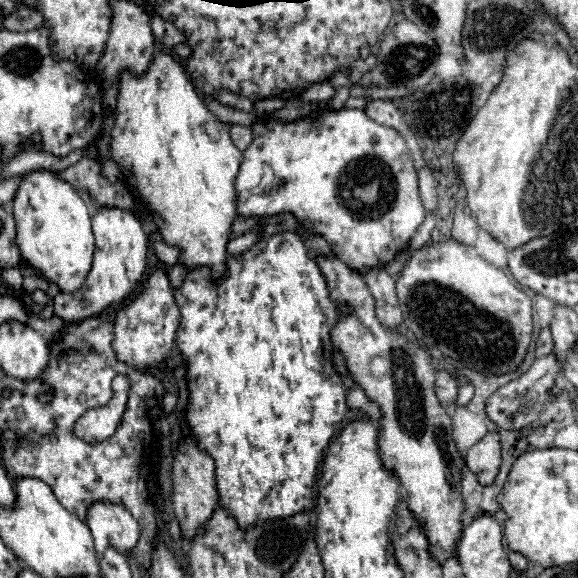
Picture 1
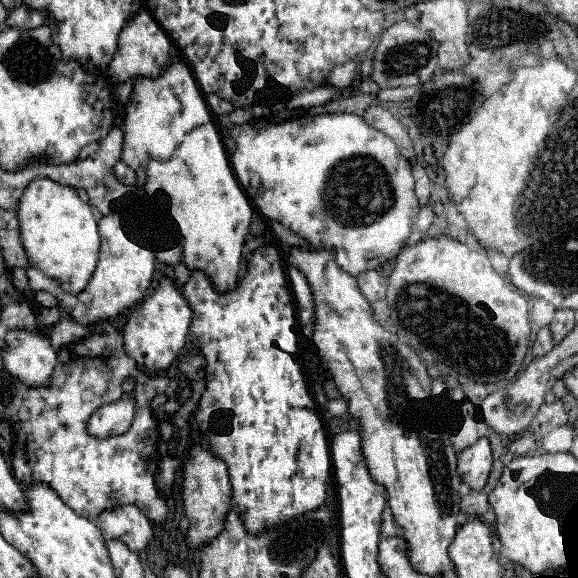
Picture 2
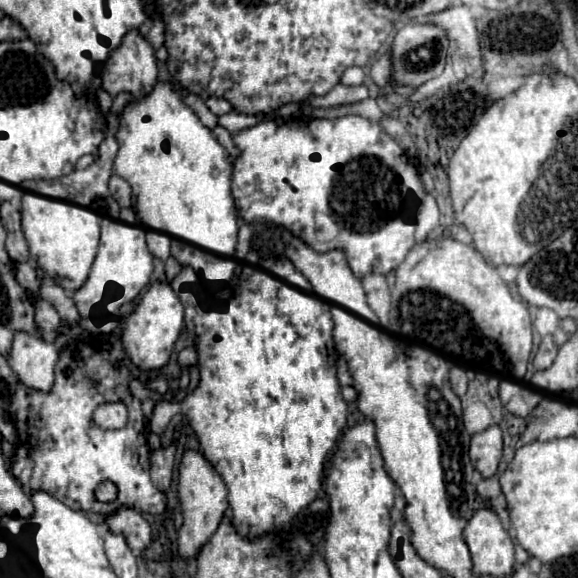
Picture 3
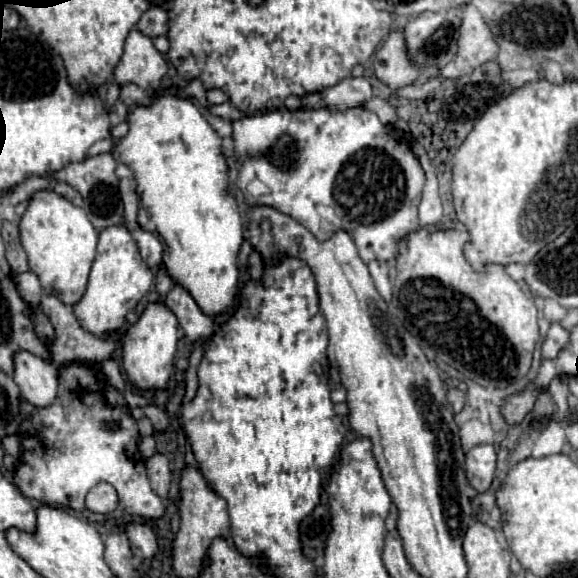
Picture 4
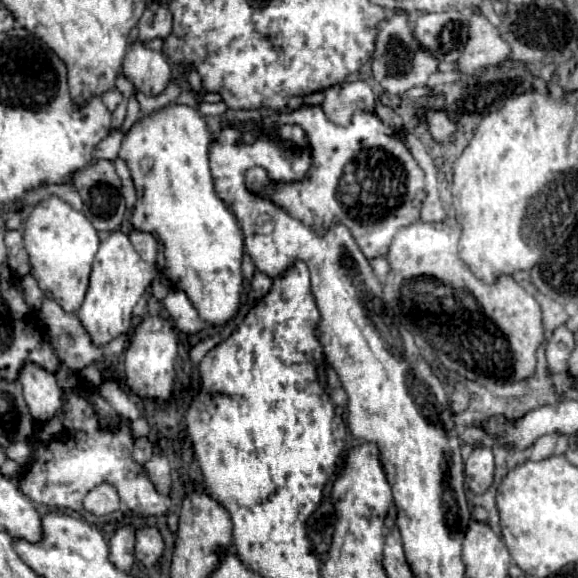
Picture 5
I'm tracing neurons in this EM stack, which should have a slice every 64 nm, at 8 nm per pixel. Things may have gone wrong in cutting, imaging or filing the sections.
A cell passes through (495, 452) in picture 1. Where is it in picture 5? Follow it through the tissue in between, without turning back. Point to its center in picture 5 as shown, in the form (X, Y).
(479, 467)

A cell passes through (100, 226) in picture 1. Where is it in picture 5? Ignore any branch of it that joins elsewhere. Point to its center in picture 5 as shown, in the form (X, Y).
(119, 277)

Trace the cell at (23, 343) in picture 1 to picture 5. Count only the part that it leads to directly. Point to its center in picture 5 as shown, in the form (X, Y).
(41, 392)

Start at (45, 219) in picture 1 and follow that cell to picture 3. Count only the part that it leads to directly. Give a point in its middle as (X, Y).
(61, 230)

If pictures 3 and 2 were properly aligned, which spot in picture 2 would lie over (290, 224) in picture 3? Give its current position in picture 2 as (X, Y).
(281, 219)

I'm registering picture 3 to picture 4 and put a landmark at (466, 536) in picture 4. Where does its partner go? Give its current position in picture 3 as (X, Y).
(470, 525)

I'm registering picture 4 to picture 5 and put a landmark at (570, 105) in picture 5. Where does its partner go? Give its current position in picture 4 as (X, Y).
(570, 105)

